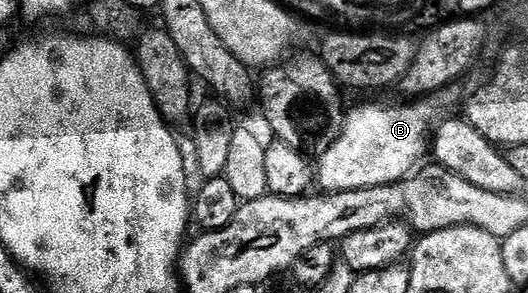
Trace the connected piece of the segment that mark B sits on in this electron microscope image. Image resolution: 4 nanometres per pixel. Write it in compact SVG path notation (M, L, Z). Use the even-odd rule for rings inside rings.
M432 101L410 102L413 102L410 106L384 106L381 102L369 102L366 106L355 107L350 114L348 111L340 130L336 131L334 138L337 139L315 162L315 182L321 185L318 187L325 192L347 192L386 186L406 177L422 161L421 153L424 150L426 153L427 137L437 114L436 108L429 103Z

